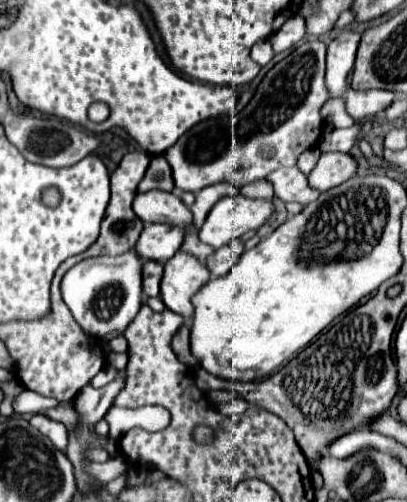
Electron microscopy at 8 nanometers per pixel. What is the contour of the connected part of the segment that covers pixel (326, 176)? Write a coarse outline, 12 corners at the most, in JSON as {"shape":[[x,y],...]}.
{"shape":[[322,153],[308,175],[326,191],[354,177],[358,161],[350,153]]}

